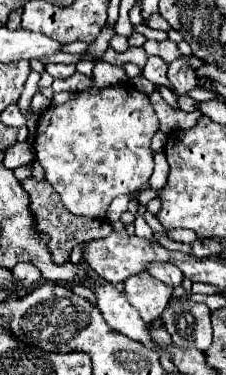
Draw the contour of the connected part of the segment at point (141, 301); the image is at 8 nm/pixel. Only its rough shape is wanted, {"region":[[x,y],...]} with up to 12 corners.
{"region":[[149,272],[123,284],[145,322],[157,320],[173,294]]}

